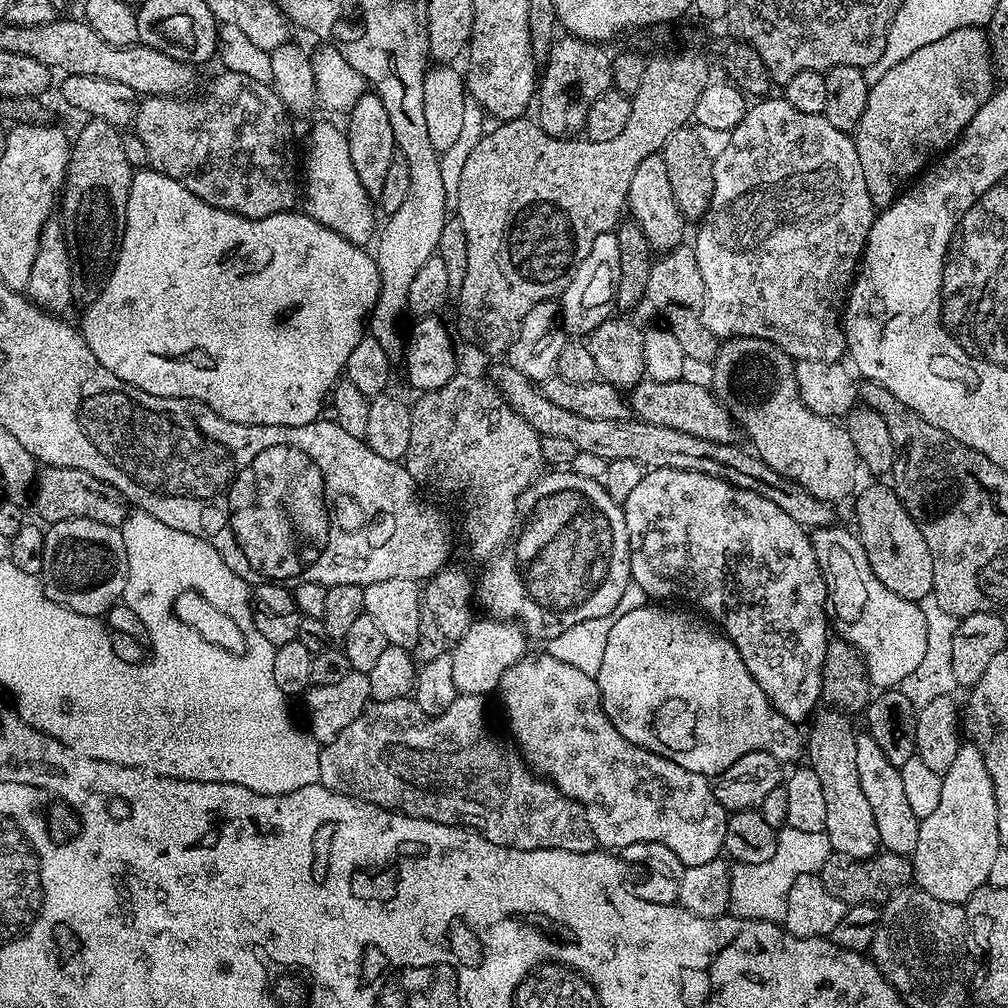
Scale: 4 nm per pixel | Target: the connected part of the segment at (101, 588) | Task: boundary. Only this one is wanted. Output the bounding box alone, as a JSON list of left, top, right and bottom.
[39,518,128,618]

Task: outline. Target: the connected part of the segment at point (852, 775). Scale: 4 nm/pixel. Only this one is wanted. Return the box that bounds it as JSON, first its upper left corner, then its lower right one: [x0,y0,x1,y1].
[806,710,881,860]

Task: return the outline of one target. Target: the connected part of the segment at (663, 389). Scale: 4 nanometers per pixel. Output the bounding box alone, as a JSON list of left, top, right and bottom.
[630,378,738,444]

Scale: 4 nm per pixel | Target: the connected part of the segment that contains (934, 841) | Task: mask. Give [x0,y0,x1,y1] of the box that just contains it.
[910,742,1002,904]

